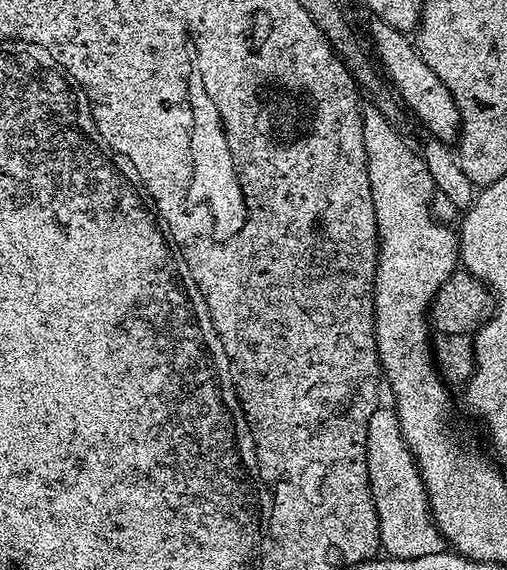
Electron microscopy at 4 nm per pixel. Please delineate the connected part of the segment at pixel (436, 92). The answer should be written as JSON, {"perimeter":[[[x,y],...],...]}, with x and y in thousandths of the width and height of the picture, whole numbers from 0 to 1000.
{"perimeter":[[[734,33],[728,39],[726,65],[734,70],[736,82],[742,84],[742,96],[738,89],[740,105],[746,109],[765,149],[771,151],[781,170],[793,179],[795,189],[809,195],[809,198],[813,191],[815,202],[852,232],[846,235],[858,246],[878,251],[897,249],[907,239],[907,196],[888,167],[888,160],[880,160],[880,146],[872,146],[872,139],[864,139],[864,132],[856,132],[856,125],[848,125],[848,118],[840,118],[840,111],[828,91],[821,88],[819,77],[799,60],[751,37]]]}

